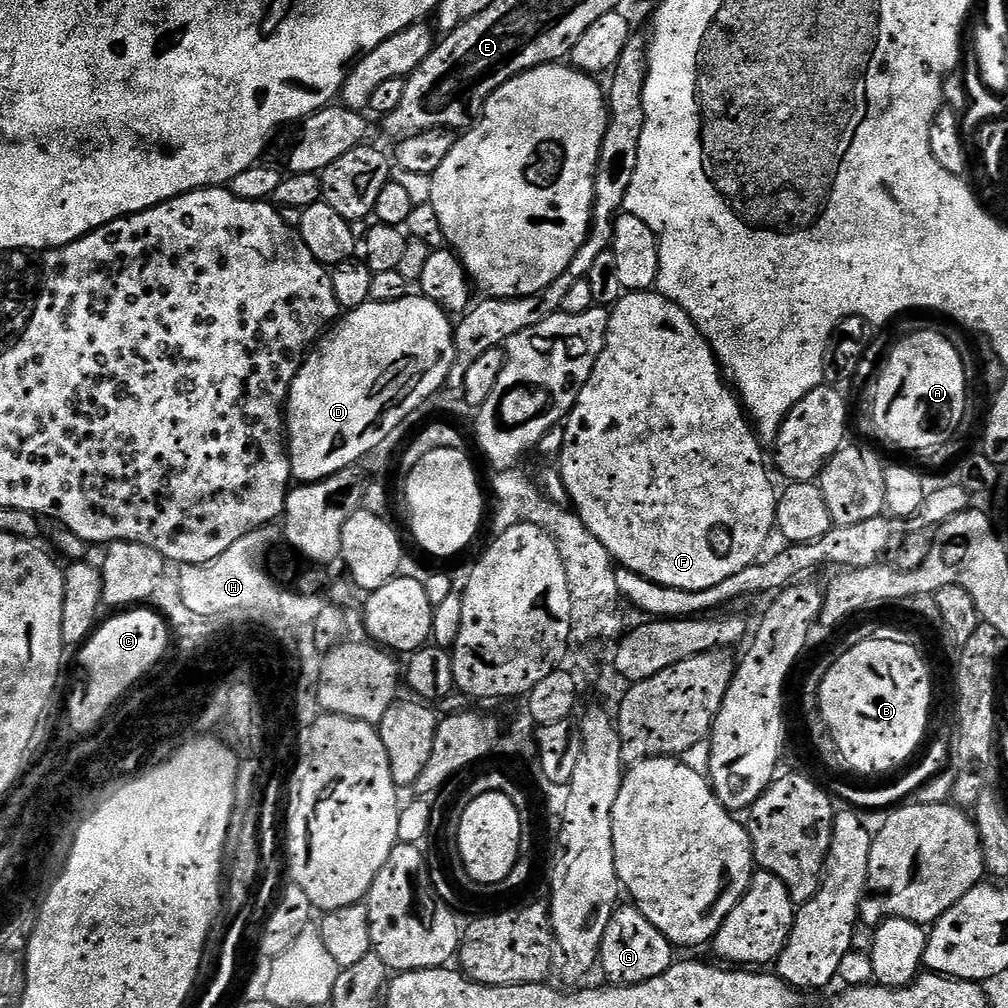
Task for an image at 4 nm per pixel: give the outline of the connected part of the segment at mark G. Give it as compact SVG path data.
M635 906L617 907L610 918L610 926L606 926L606 934L600 947L599 971L604 971L604 980L609 984L637 984L650 978L658 978L658 974L666 974L666 970L674 962L674 945L670 943Z

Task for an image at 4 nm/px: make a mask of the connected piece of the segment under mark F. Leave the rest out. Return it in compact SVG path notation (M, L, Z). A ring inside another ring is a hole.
M655 290L624 292L620 299L611 305L602 354L598 354L598 362L594 362L594 370L586 386L582 386L576 404L568 413L568 419L562 427L566 442L562 442L558 471L568 491L571 507L582 518L586 530L590 530L590 534L594 534L594 538L598 538L602 546L606 546L613 561L621 569L636 572L662 586L693 592L718 586L718 582L746 570L746 566L757 563L765 555L764 547L767 546L768 539L774 536L776 527L778 495L777 485L772 485L768 468L764 465L765 445L756 435L753 421L748 419L740 397L726 383L726 377L714 350L708 345L708 340L700 333L690 314L682 310L682 306L670 302L670 298Z

